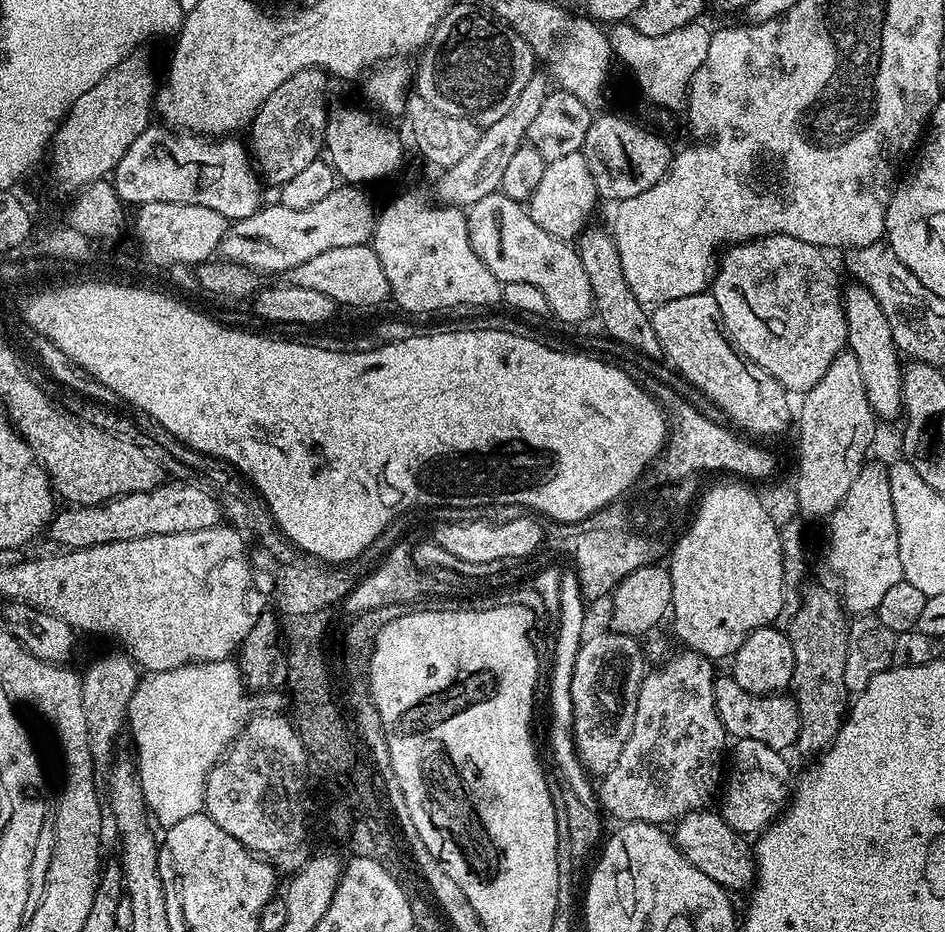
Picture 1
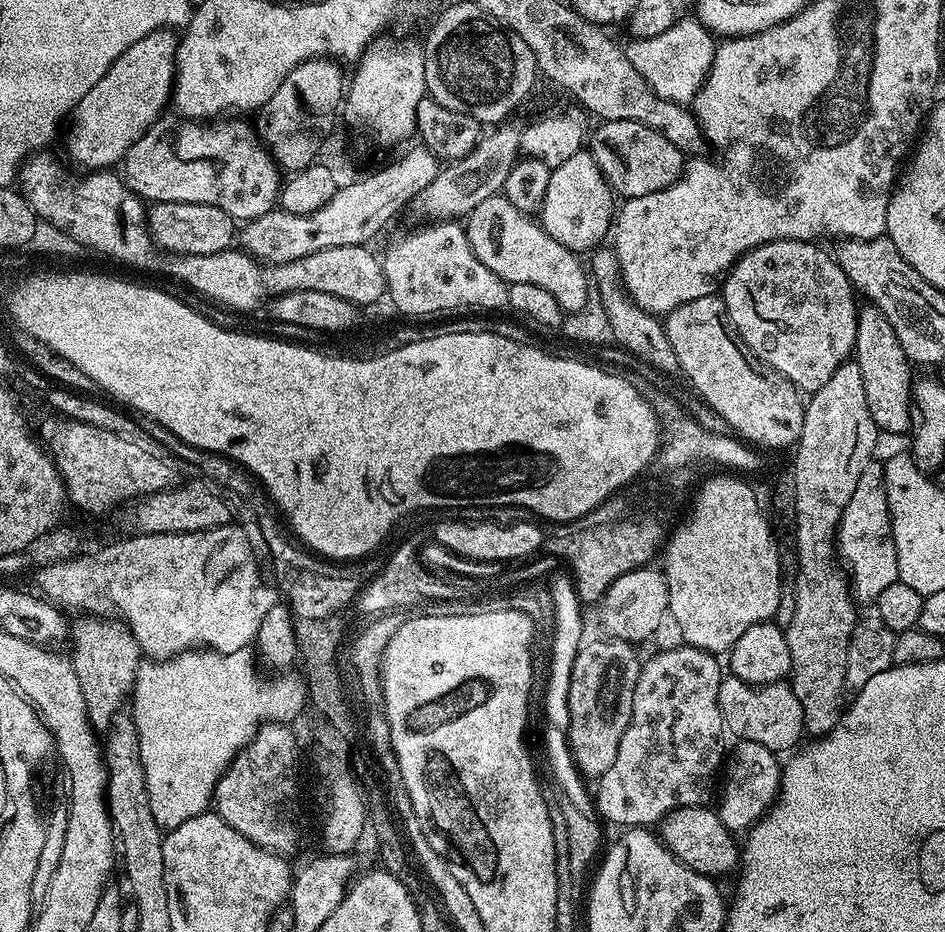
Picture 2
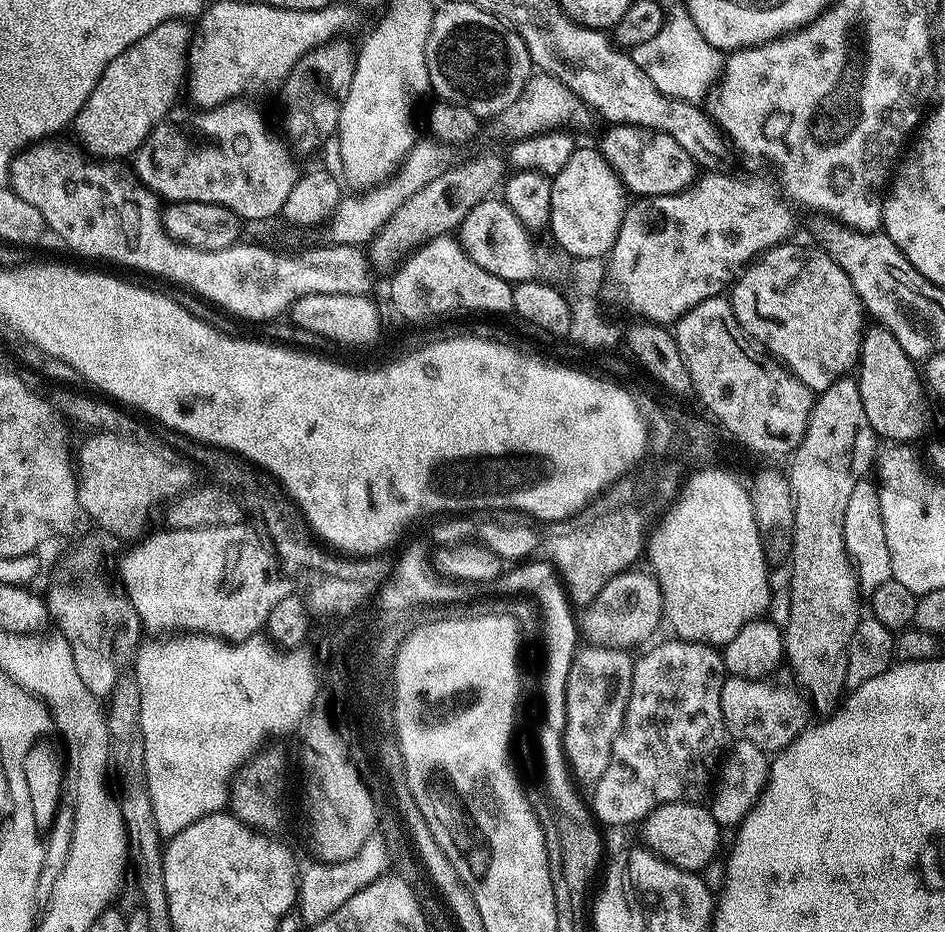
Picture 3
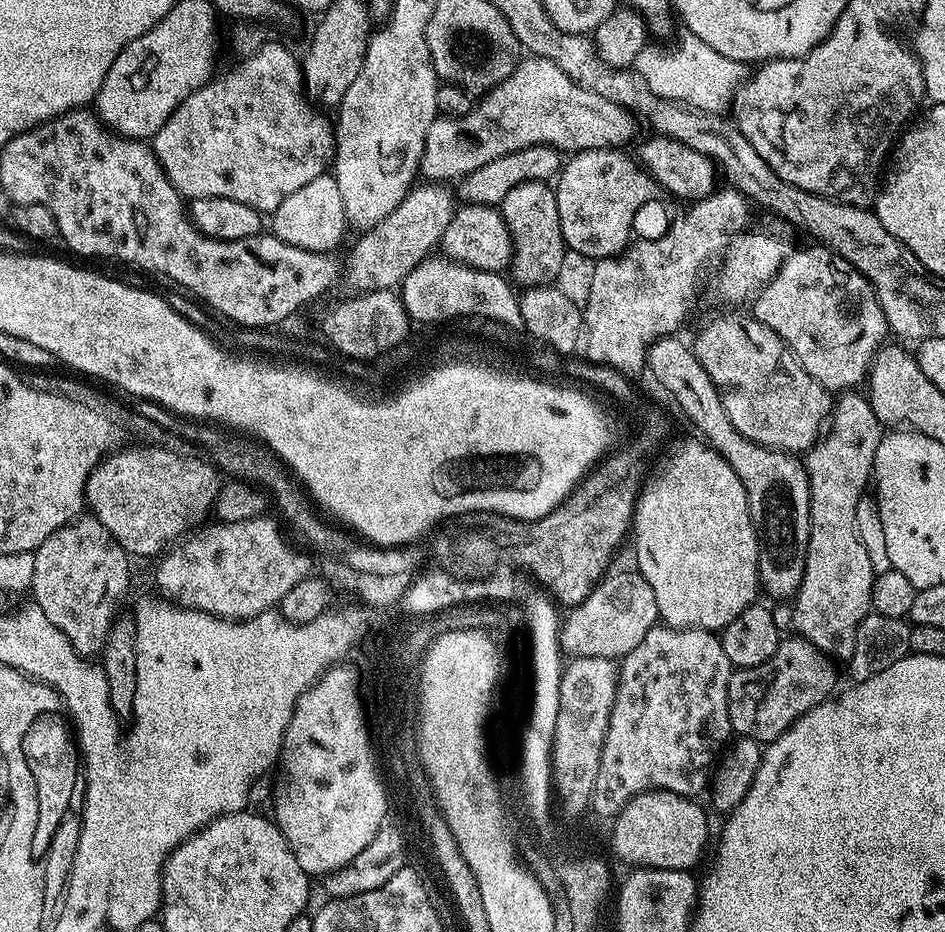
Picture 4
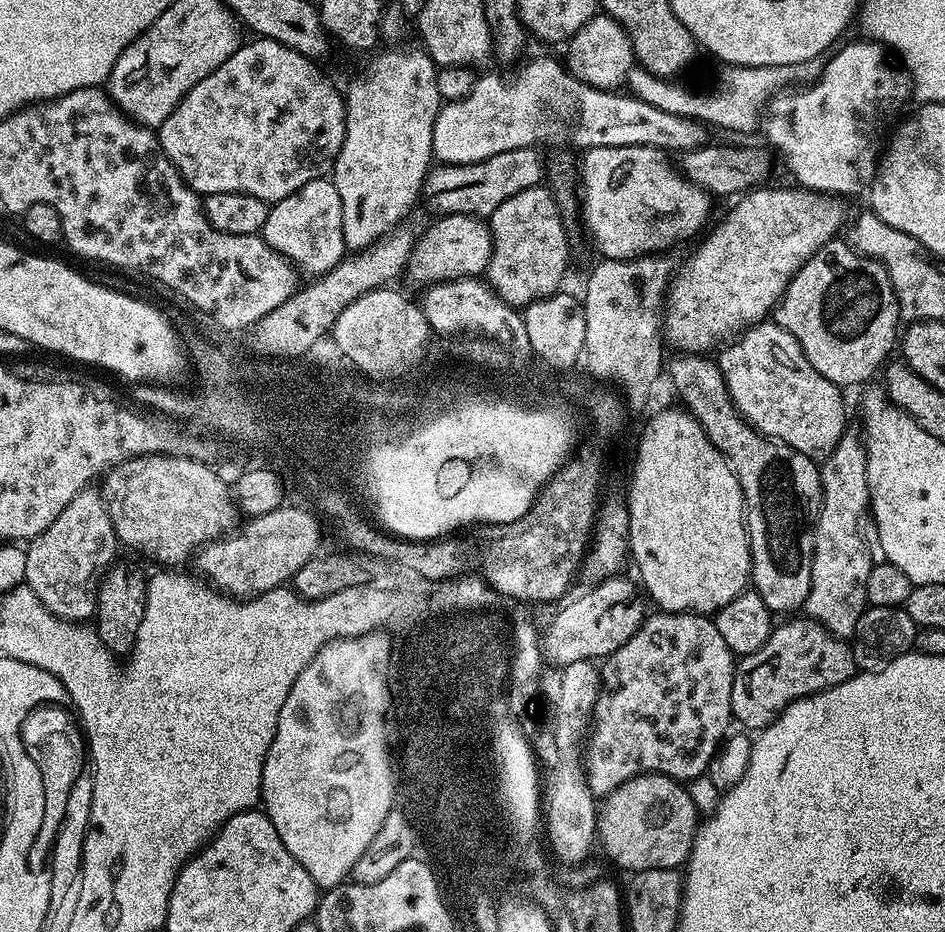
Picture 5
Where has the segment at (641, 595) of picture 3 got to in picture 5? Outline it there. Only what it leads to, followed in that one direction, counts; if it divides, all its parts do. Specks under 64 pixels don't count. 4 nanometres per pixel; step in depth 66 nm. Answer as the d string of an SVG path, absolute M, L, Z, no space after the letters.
M617 574L602 580L589 587L589 592L582 593L577 600L569 599L557 607L561 608L553 614L548 629L543 629L540 638L540 654L545 665L553 664L553 669L559 670L583 660L596 662L630 642L644 621L646 609L640 601L637 585L622 577Z

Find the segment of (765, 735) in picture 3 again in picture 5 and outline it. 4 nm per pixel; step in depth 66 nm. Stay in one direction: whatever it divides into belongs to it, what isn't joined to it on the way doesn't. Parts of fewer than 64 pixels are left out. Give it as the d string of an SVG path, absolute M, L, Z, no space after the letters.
M789 618L784 624L776 624L770 638L766 638L766 642L757 652L739 657L732 673L732 689L730 690L732 714L737 725L745 724L744 728L748 730L751 730L750 728L763 730L795 700L838 686L856 675L858 671L856 659L852 653L851 643L847 639L830 634L830 630L823 628L817 620L796 619L800 618Z

